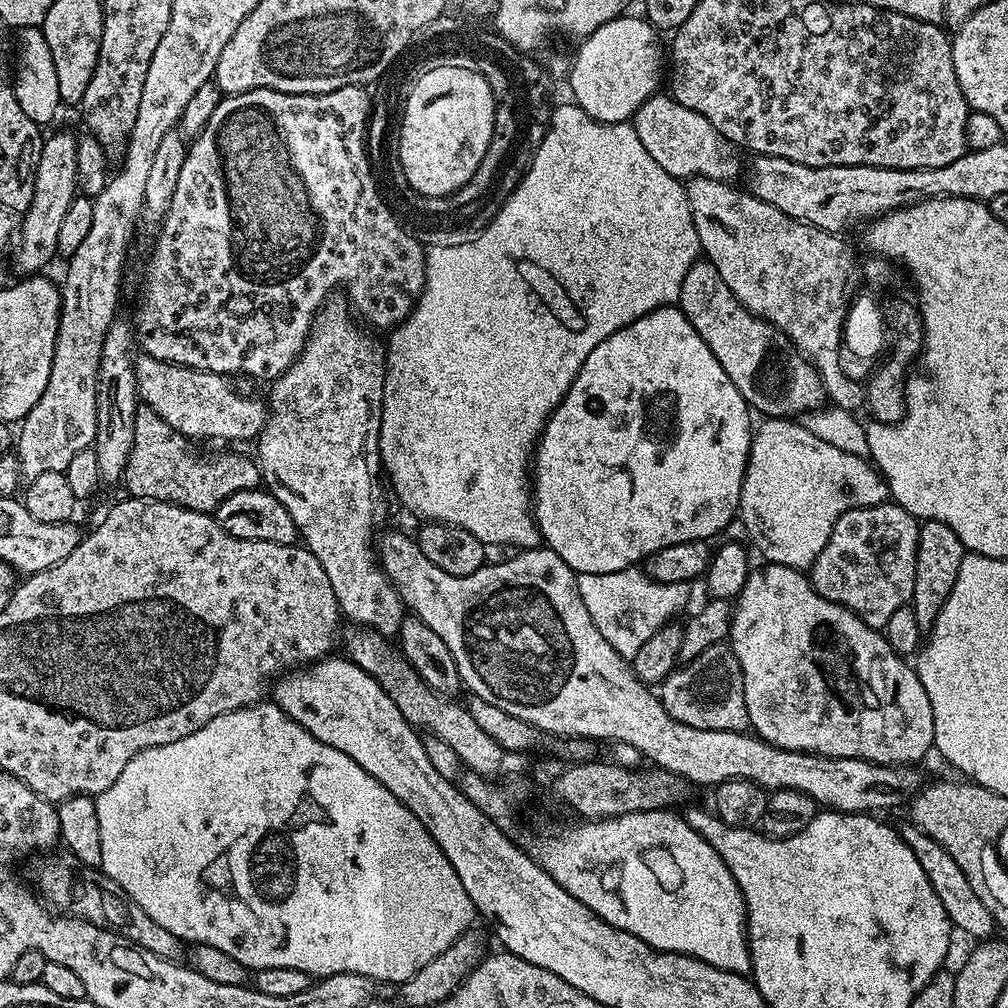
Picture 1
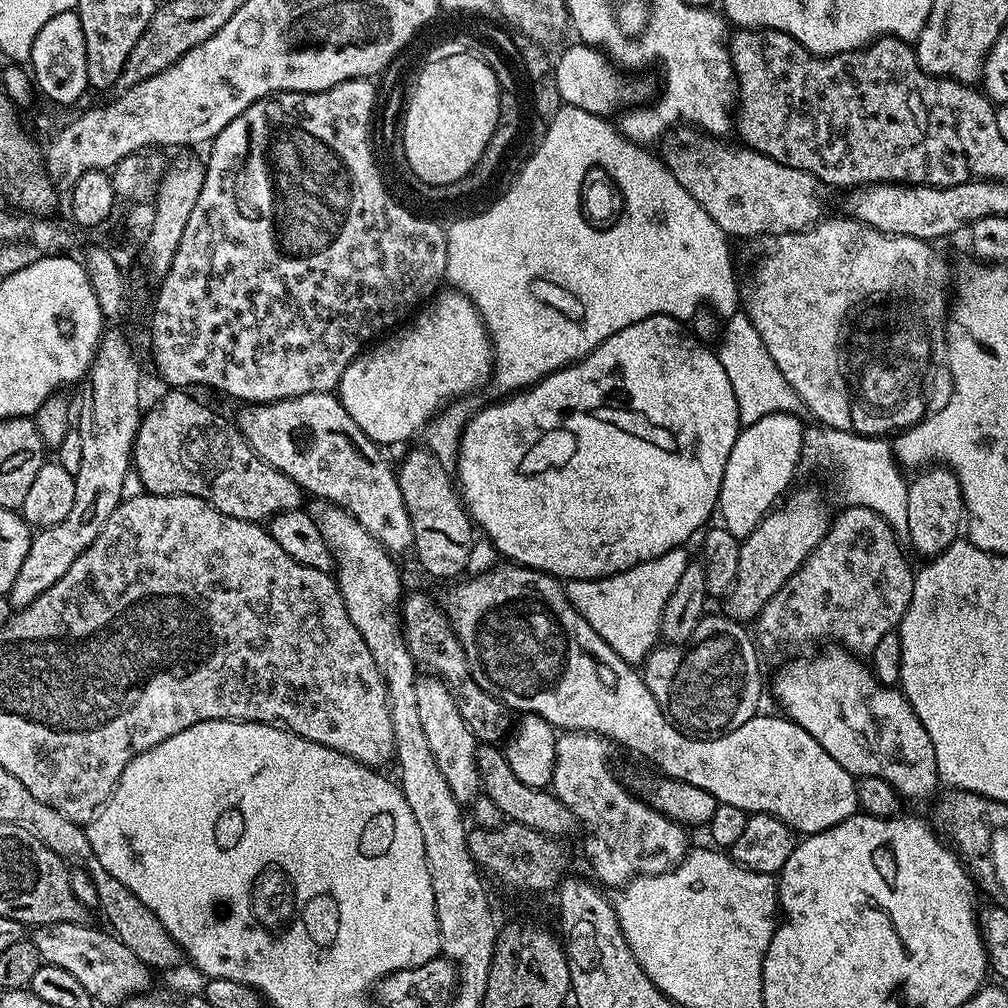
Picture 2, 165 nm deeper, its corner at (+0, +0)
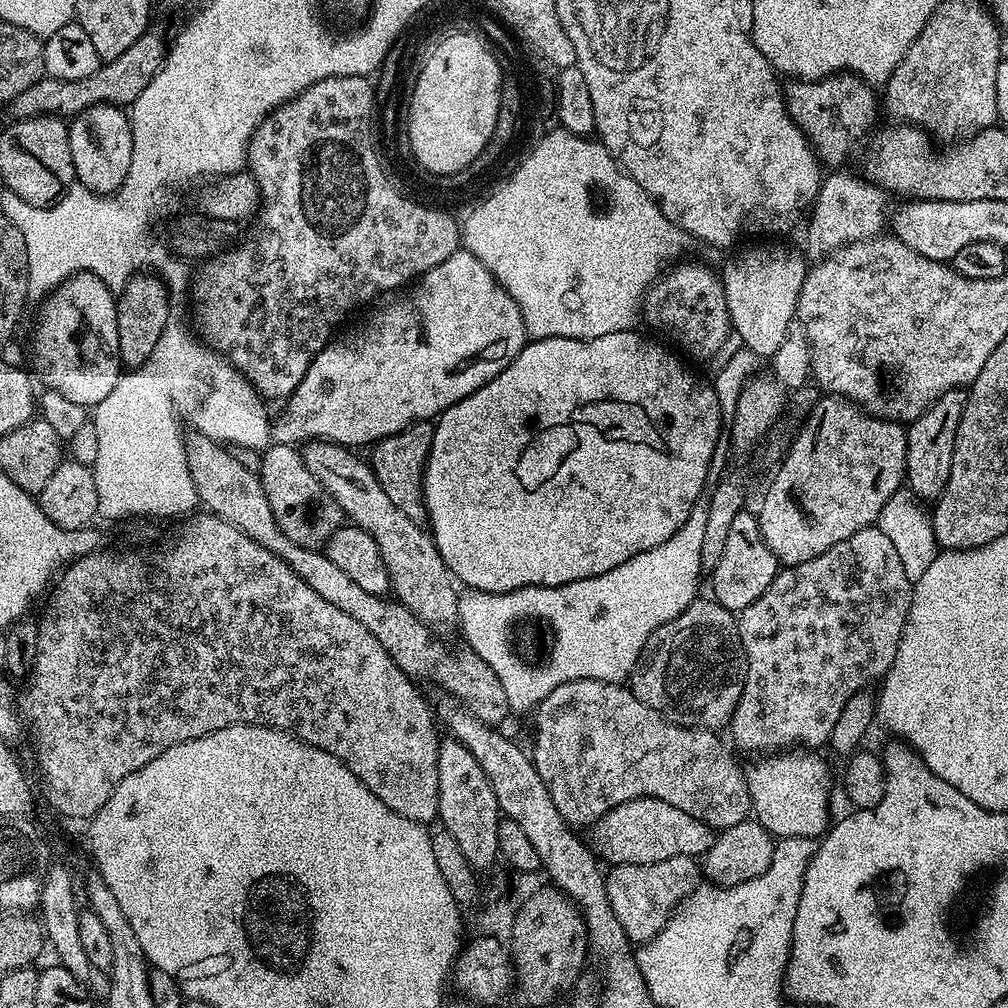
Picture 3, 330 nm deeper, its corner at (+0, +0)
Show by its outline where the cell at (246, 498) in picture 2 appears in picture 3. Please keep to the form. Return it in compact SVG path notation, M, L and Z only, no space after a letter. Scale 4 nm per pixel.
M273 443L263 456L264 461L258 467L258 475L276 523L289 539L304 548L315 549L317 546L327 545L328 539L346 520L338 502L334 502L322 482L318 482L314 474L310 474L303 455L293 445Z

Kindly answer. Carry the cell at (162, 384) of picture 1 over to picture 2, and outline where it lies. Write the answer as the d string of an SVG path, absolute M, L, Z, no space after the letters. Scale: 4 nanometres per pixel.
M307 392L301 396L295 396L289 400L275 400L269 404L244 404L241 407L241 412L237 414L234 419L235 427L239 428L240 433L246 438L246 442L255 452L263 458L263 460L270 466L274 466L282 474L286 474L289 478L297 484L305 493L313 492L316 498L321 501L336 504L342 510L346 510L359 524L369 532L390 554L397 554L396 552L409 551L412 548L412 531L410 530L410 518L406 514L406 506L402 502L402 490L396 485L396 473L393 465L388 465L384 461L384 456L381 449L371 438L360 429L354 422L354 418L350 418L350 414L346 414L346 410L342 406L339 395L332 392Z

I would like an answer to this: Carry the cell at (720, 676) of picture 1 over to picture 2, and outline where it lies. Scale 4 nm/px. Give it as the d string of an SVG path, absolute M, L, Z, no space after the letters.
M708 614L698 622L694 634L690 634L685 644L664 642L648 653L642 664L644 681L650 694L654 694L654 702L658 702L677 728L700 738L721 736L730 730L738 730L742 722L750 722L750 718L761 711L760 695L766 692L766 680L760 677L757 641L753 633L744 628L747 627L739 620L731 620L723 614Z

